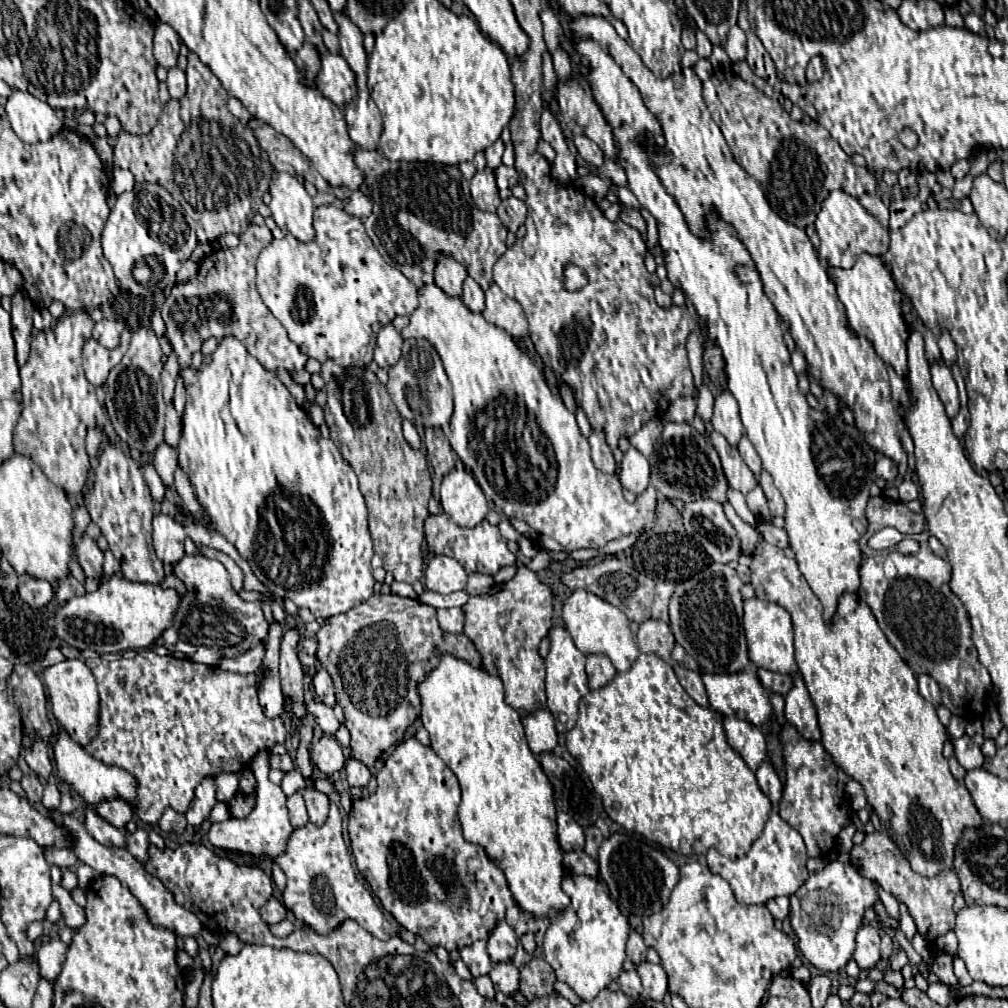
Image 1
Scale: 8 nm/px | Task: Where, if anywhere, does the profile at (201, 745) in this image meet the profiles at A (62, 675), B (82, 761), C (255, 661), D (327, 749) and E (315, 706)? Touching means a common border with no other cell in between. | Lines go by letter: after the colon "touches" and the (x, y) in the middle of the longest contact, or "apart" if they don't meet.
A: touches (99, 699)
B: touches (118, 767)
C: touches (236, 672)
D: apart
E: apart

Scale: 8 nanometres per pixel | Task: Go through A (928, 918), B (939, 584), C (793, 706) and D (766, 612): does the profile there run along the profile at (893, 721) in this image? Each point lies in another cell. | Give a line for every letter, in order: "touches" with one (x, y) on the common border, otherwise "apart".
A: touches (908, 858)
B: touches (884, 633)
C: touches (812, 703)
D: touches (791, 624)

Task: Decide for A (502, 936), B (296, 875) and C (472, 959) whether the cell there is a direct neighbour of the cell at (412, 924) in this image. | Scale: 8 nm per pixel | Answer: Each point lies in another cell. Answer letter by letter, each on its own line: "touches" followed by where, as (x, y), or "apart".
A: touches (494, 926)
B: touches (359, 875)
C: touches (472, 942)

